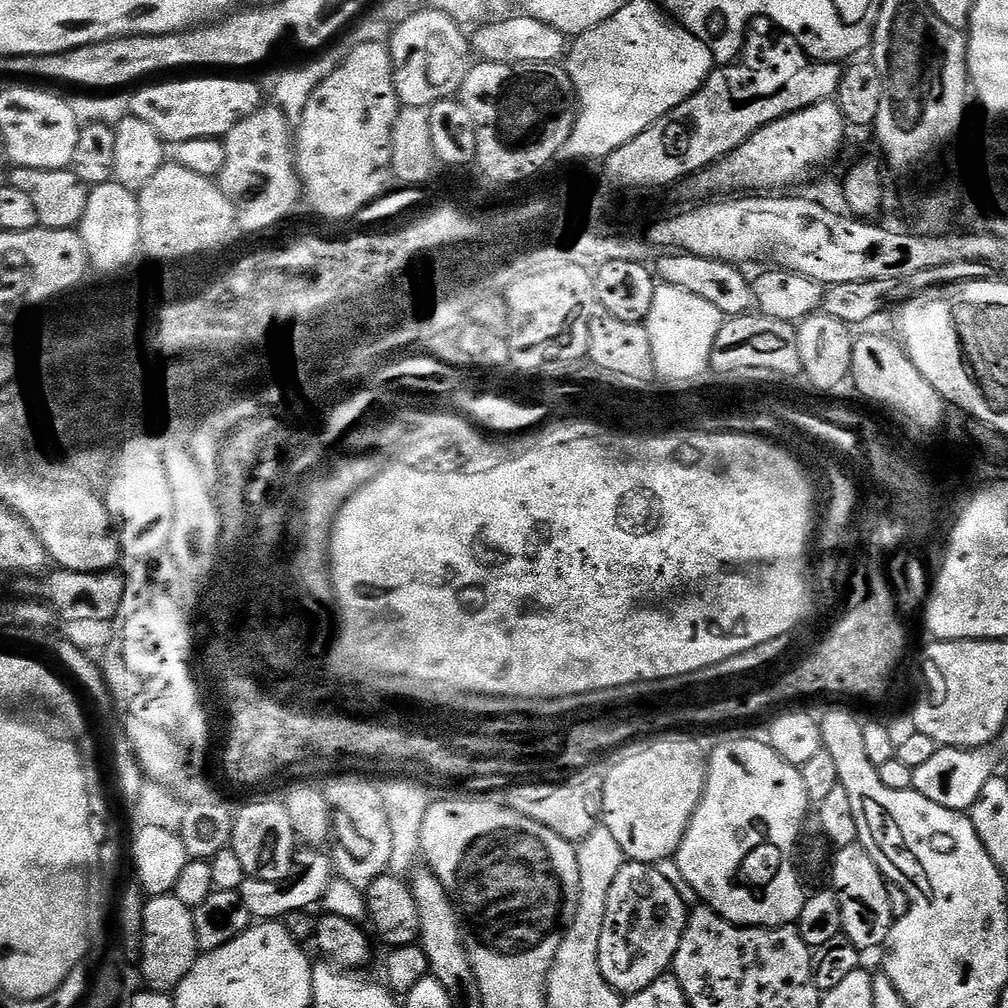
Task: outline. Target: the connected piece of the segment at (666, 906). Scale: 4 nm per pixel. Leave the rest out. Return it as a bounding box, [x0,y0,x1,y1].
[598,860,690,994]

